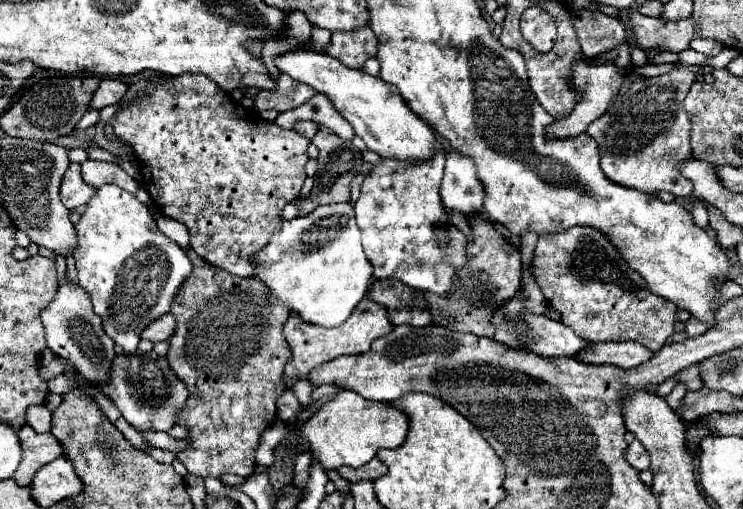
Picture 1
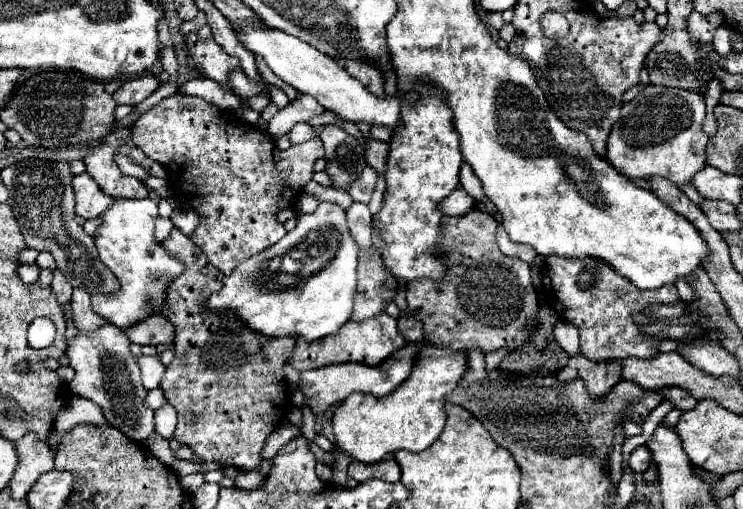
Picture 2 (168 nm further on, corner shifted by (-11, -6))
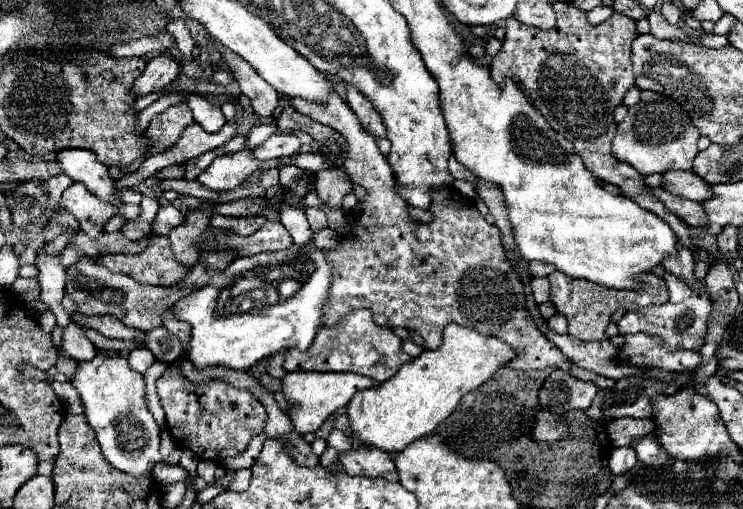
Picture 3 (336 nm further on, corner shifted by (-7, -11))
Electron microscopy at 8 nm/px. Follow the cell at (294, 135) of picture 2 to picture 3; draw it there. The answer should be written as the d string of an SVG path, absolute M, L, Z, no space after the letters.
M272 134L266 142L262 142L252 150L252 156L256 160L282 158L282 156L296 154L298 148L300 148L300 140L294 134Z

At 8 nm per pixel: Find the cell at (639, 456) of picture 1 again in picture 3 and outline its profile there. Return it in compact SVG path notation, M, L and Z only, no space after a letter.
M622 446L622 448L614 448L610 452L610 460L608 460L608 468L612 470L612 474L626 474L628 470L632 470L636 464L636 452L632 446Z

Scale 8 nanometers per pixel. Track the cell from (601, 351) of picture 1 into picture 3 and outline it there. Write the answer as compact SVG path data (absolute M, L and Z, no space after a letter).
M554 370L542 384L538 400L542 406L550 408L554 414L564 414L568 410L586 410L598 386L594 382L584 382L566 374L562 370Z

